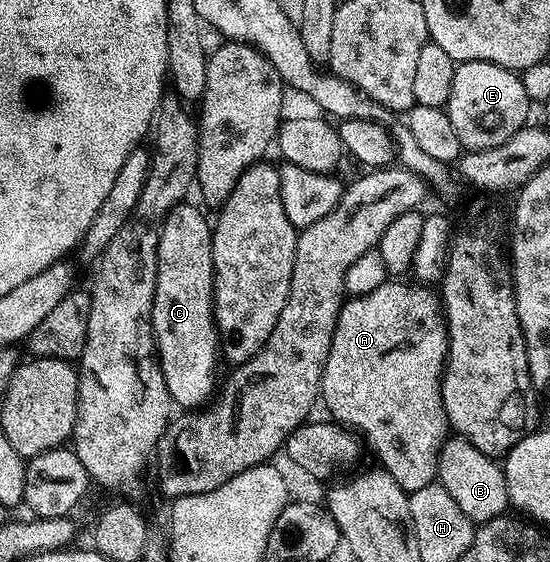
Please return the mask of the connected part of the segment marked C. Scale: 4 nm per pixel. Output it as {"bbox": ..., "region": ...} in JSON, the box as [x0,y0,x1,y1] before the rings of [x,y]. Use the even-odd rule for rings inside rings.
{"bbox":[151,203,221,410],"region":[[[191,203],[176,206],[163,223],[157,246],[157,286],[151,315],[159,369],[163,372],[172,405],[179,407],[180,404],[183,410],[202,409],[206,405],[203,403],[216,395],[215,367],[219,356],[221,360],[211,253],[213,224]]]}

